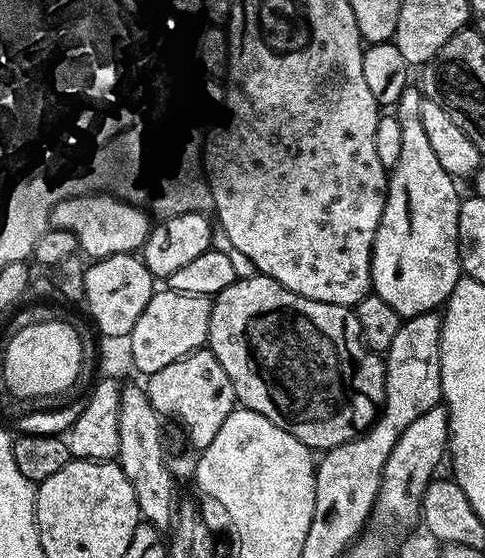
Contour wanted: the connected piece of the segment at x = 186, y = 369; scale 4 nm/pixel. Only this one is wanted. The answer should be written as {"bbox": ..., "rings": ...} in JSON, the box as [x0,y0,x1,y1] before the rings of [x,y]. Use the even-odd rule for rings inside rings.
{"bbox":[145,348,237,451],"rings":[[[210,348],[195,350],[181,360],[175,360],[161,372],[146,375],[145,389],[153,408],[164,419],[176,418],[183,425],[187,438],[196,446],[196,451],[203,451],[213,444],[213,436],[221,432],[221,424],[237,409],[233,380],[225,373],[225,368],[213,356]]]}

